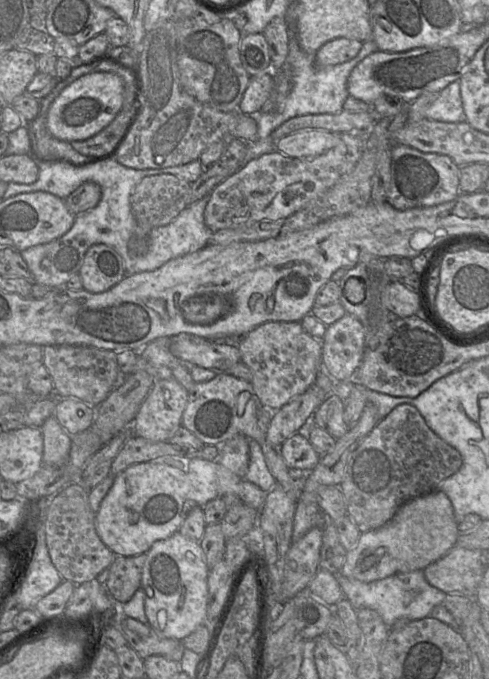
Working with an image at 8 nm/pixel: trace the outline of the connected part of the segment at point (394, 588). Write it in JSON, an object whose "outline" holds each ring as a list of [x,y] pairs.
{"outline":[[[423,570],[396,573],[372,582],[348,578],[341,573],[334,575],[341,586],[344,597],[351,602],[356,610],[370,608],[377,611],[388,627],[392,627],[400,618],[419,620],[429,616],[432,609],[442,604],[447,595],[428,583]]]}

